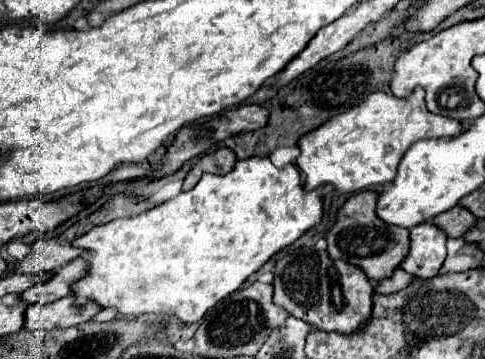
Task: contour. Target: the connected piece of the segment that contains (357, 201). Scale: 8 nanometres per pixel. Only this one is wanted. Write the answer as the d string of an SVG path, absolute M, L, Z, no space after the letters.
M358 192L346 200L346 204L338 210L336 222L328 232L328 254L334 256L334 260L346 260L366 272L366 276L376 282L382 278L388 278L392 274L400 260L406 256L408 248L408 230L406 228L394 228L392 224L382 224L378 216L374 216L374 204L376 204L376 192Z

